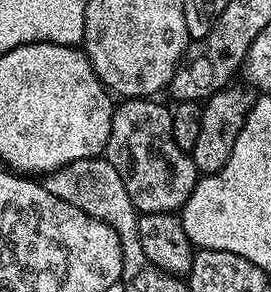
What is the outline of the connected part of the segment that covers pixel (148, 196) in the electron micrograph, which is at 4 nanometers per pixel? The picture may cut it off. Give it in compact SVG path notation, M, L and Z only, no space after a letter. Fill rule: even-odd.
M152 98L125 99L113 109L111 137L107 137L104 159L115 165L115 173L123 177L127 197L138 213L180 212L187 197L195 189L199 172L190 152L175 145L175 133L171 129L172 110Z

